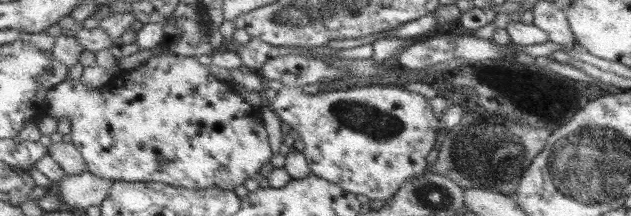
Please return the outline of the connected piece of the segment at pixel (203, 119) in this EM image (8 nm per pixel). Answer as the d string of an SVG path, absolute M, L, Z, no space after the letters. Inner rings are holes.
M170 49L158 51L151 56L148 62L140 65L139 68L133 70L123 70L114 75L112 81L105 86L91 89L88 85L84 85L84 81L64 81L58 87L48 92L49 115L56 118L63 116L71 123L71 135L75 144L82 151L89 170L102 177L102 179L110 179L110 181L141 181L141 182L162 182L170 185L186 187L190 189L206 189L212 187L234 190L235 187L246 185L248 179L260 180L261 172L264 172L270 161L274 157L272 145L270 145L270 137L266 131L266 123L262 117L261 108L256 108L252 103L248 103L244 99L241 89L229 82L218 79L208 65L204 65L202 61L198 61L195 56L180 56L172 53Z

